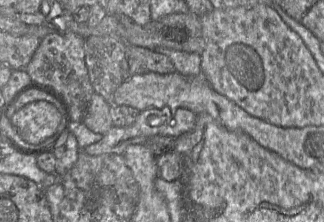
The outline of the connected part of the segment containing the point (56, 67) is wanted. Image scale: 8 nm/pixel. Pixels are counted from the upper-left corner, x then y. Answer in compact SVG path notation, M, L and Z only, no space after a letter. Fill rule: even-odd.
M52 31L39 44L32 60L25 68L32 81L42 83L58 92L65 100L71 120L83 122L92 95L95 93L85 63L85 39L73 31Z

